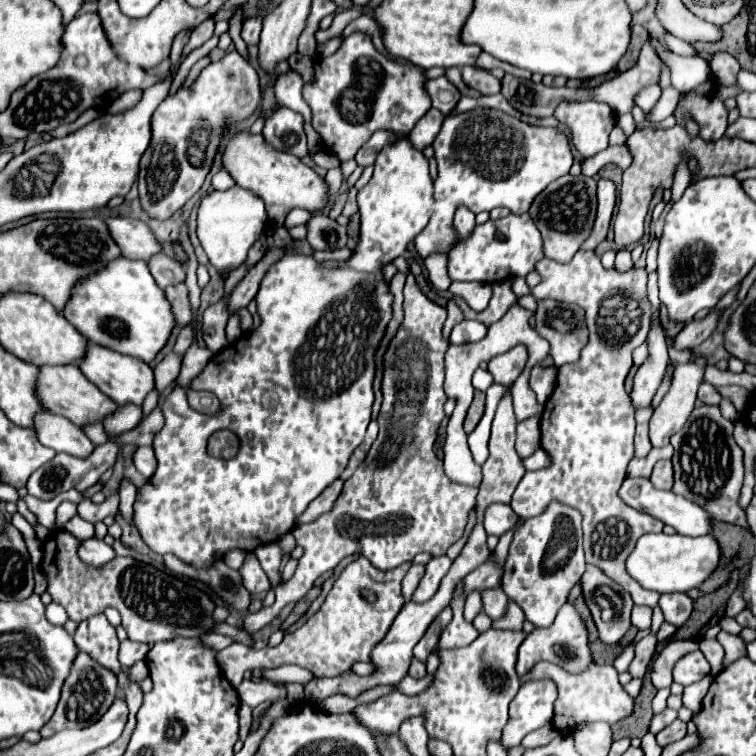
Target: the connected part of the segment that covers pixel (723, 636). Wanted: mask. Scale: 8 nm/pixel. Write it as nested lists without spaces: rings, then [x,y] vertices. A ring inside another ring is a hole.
[[[720,631],[716,639],[722,643],[722,647],[724,647],[724,651],[726,651],[724,665],[730,665],[732,661],[736,661],[736,659],[740,659],[740,657],[746,655],[744,641],[742,641],[738,635],[730,635],[730,633],[726,633],[726,631]]]

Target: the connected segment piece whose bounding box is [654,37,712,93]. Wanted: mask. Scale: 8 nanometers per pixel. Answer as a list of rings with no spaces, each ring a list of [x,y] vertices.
[[[654,37],[654,47],[658,49],[658,55],[662,57],[662,61],[670,67],[672,85],[680,93],[688,93],[688,91],[696,89],[698,85],[702,85],[708,77],[712,77],[712,69],[702,57],[678,57],[674,53],[668,53],[658,43],[656,37]]]

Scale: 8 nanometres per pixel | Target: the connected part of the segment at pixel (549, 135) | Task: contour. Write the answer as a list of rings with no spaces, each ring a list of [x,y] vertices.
[[[488,107],[448,115],[432,147],[438,161],[438,177],[434,181],[432,217],[416,237],[416,251],[422,259],[434,251],[450,249],[456,239],[453,217],[460,205],[466,205],[472,213],[492,211],[494,207],[506,207],[518,215],[526,213],[546,185],[566,175],[572,167],[572,145],[564,131],[528,125]]]

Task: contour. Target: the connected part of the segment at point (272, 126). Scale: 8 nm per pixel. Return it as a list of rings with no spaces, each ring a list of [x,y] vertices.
[[[282,107],[266,121],[262,137],[274,149],[290,151],[296,157],[306,157],[308,147],[306,147],[306,133],[302,125],[304,119],[300,113]]]

